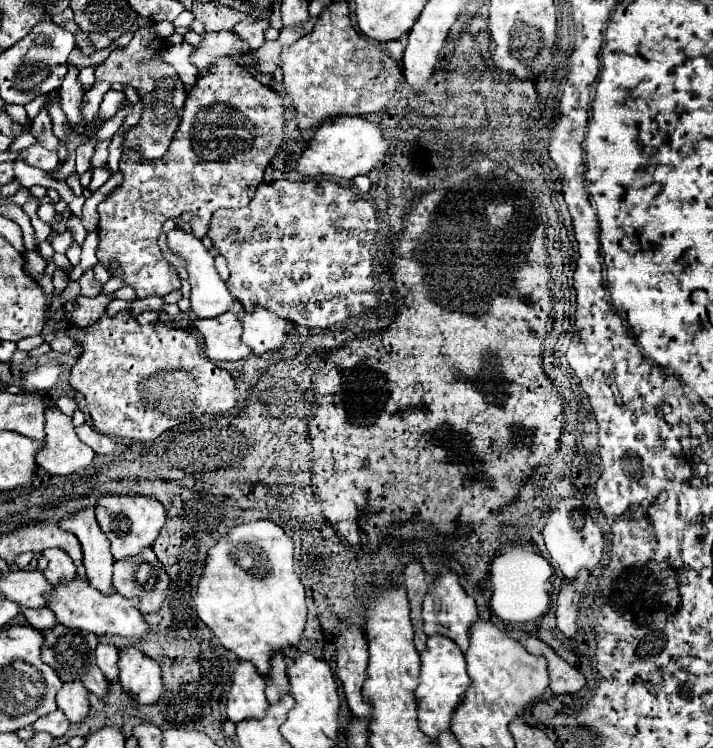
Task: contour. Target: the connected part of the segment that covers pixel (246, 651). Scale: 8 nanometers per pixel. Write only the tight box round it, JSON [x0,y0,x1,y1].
[195,519,307,675]

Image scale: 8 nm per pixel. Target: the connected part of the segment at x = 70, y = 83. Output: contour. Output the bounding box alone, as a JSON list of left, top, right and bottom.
[61,65,85,127]

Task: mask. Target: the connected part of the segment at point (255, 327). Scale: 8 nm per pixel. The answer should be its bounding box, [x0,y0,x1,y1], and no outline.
[237,309,289,355]

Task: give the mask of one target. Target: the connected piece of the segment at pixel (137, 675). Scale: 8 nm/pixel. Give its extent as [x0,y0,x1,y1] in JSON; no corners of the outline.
[119,647,165,705]

